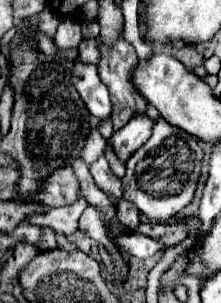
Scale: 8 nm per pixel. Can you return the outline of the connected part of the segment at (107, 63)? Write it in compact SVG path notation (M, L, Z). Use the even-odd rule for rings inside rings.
M98 37L98 49L100 49L100 61L98 61L98 75L102 79L102 83L108 87L110 91L110 101L112 101L112 121L114 121L114 129L124 127L136 113L146 113L148 111L148 103L144 101L144 97L136 91L136 87L132 87L132 71L138 63L136 51L134 47L124 39L118 37L116 43L108 45L104 41L100 41Z

